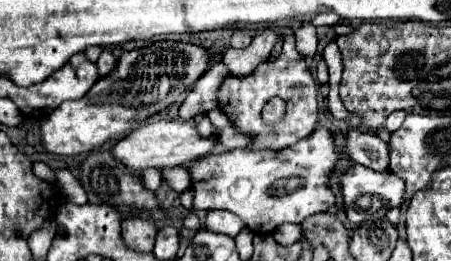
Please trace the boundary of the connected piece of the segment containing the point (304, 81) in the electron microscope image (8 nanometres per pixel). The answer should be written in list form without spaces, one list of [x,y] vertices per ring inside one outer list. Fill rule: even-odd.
[[[294,36],[284,38],[282,52],[274,62],[258,64],[254,72],[244,78],[230,76],[222,80],[222,86],[218,88],[218,108],[230,118],[236,128],[256,134],[250,150],[282,150],[310,136],[318,120],[318,84],[314,82],[304,58],[298,54]],[[274,96],[286,102],[286,114],[278,124],[266,126],[260,114],[264,104]]]

